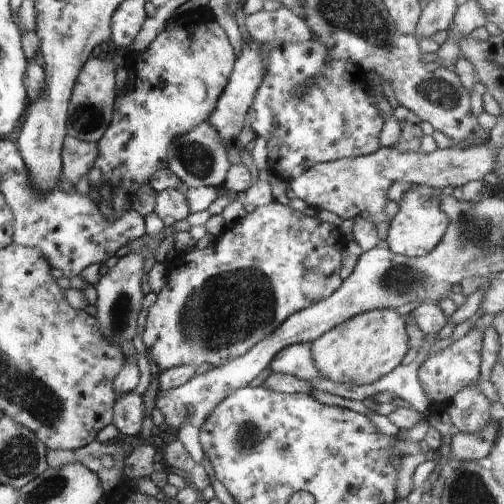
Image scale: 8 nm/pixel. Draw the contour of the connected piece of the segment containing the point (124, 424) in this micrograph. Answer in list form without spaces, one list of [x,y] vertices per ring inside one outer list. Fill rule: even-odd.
[[[135,391],[118,394],[113,407],[113,425],[124,434],[124,438],[136,436],[142,429],[144,410],[142,396]]]

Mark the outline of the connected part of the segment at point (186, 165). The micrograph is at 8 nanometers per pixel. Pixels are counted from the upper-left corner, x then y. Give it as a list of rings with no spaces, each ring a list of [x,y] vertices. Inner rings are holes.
[[[202,122],[192,130],[178,134],[178,138],[172,140],[172,148],[174,151],[168,151],[166,166],[182,183],[193,188],[222,187],[225,184],[226,172],[232,164],[225,153],[224,141],[212,124]]]

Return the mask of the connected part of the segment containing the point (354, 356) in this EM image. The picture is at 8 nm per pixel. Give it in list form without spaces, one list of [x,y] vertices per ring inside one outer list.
[[[394,308],[373,309],[363,314],[358,314],[349,320],[340,322],[332,330],[322,334],[314,343],[312,343],[312,358],[318,368],[318,372],[323,378],[334,382],[356,382],[358,385],[372,384],[386,376],[392,368],[401,366],[404,356],[410,346],[408,338],[407,325],[403,316],[399,316]]]

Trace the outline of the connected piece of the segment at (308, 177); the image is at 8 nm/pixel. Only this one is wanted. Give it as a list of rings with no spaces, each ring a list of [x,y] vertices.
[[[492,144],[476,145],[467,149],[442,150],[437,147],[430,154],[381,147],[370,155],[320,162],[287,183],[300,200],[317,212],[327,210],[342,219],[355,218],[362,212],[369,212],[370,222],[376,226],[380,238],[384,240],[390,226],[385,205],[388,200],[387,191],[392,184],[427,185],[436,190],[445,186],[463,187],[471,181],[484,180],[486,174],[495,172],[498,153]]]

